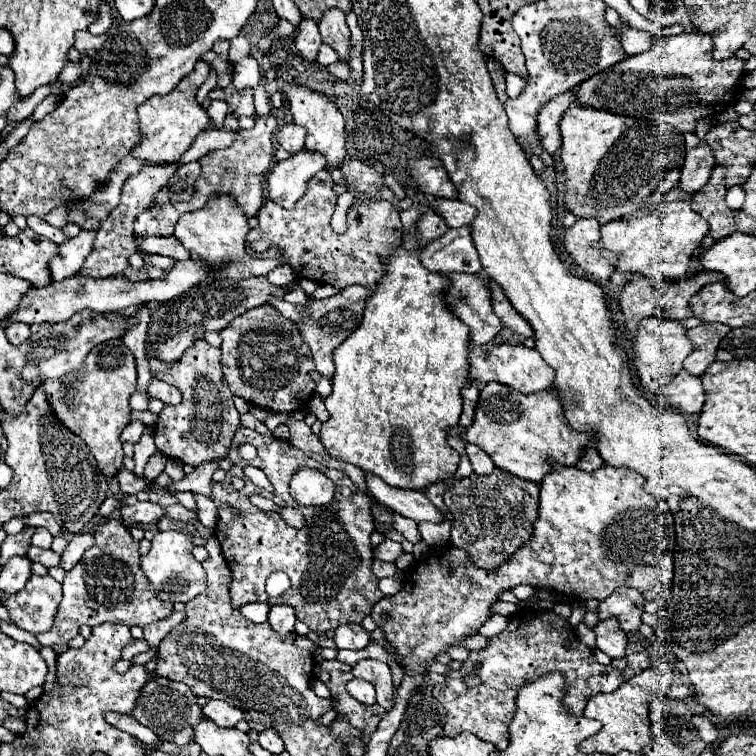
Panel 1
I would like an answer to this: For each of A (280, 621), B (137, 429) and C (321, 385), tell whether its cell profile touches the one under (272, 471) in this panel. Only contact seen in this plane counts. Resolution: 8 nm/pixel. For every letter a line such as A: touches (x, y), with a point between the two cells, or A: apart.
A: touches (290, 605)
B: apart
C: apart

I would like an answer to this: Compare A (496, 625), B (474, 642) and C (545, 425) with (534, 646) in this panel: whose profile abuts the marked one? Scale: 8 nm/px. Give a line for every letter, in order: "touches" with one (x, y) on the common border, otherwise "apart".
A: touches (503, 629)
B: touches (481, 649)
C: apart

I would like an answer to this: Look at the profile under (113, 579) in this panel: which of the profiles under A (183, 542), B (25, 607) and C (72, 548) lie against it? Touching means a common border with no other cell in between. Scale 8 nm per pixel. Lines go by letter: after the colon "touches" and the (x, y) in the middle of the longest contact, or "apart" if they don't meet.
A: touches (152, 585)
B: touches (55, 613)
C: touches (85, 551)

